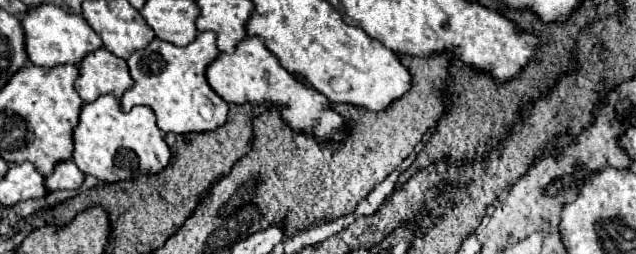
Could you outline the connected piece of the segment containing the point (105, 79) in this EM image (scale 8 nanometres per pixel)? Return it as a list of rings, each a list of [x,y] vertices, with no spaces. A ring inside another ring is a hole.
[[[107,49],[89,53],[79,65],[79,79],[75,83],[77,93],[85,103],[95,101],[99,95],[113,93],[117,99],[133,87],[127,63]]]

